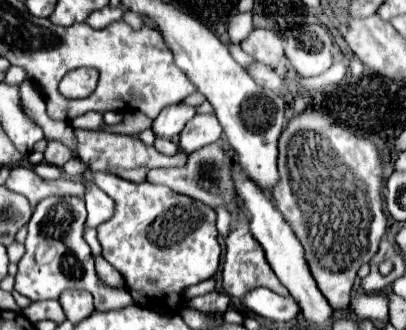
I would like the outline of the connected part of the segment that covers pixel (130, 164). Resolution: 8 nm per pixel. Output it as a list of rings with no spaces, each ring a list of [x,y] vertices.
[[[76,128],[74,136],[76,136],[76,154],[84,164],[88,164],[92,170],[110,172],[130,182],[144,182],[150,168],[184,166],[188,160],[188,154],[184,152],[178,152],[176,156],[164,156],[154,146],[146,146],[140,138],[134,138],[134,136],[108,134],[100,130],[82,130],[82,128]]]

